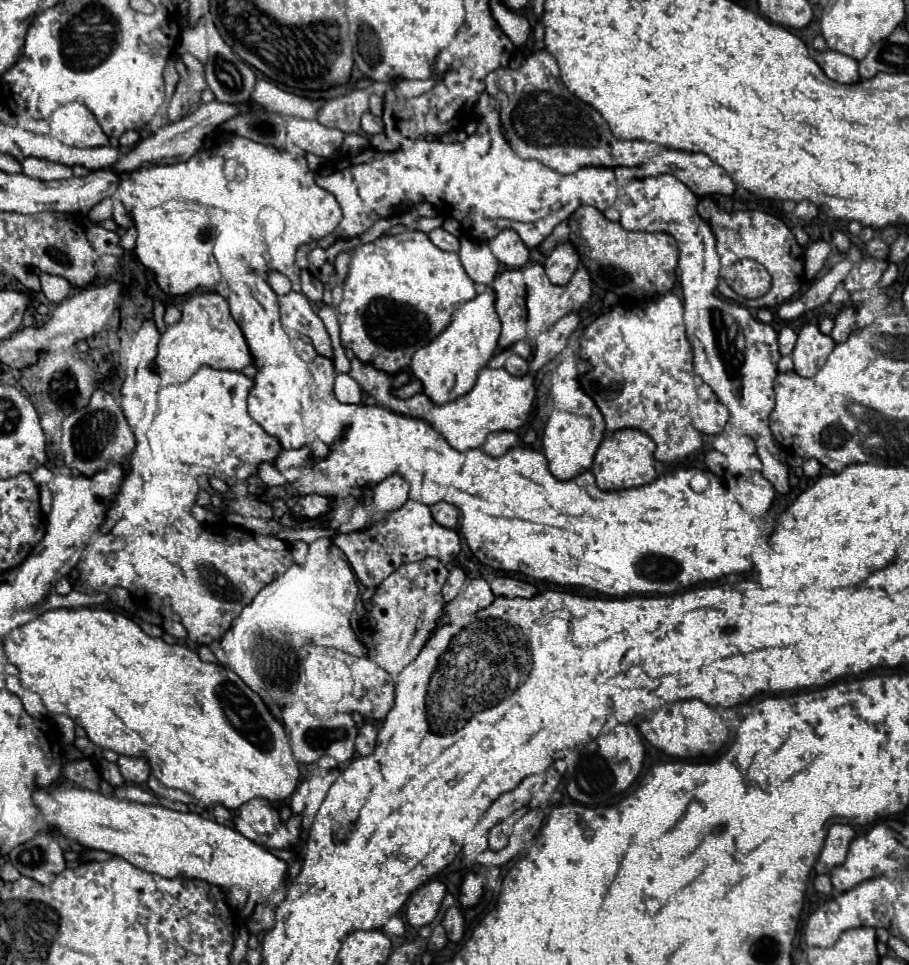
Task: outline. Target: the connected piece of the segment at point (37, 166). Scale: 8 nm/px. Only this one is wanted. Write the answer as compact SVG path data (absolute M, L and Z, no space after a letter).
M24 158L22 160L22 172L30 178L38 178L44 182L46 180L62 180L62 178L72 176L72 168L68 168L64 164L42 160L42 158Z

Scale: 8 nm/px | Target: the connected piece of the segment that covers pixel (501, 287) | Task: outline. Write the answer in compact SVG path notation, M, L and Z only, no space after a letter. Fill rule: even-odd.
M506 270L492 282L496 294L496 312L502 322L502 334L498 348L506 350L514 342L526 338L526 282L524 272Z

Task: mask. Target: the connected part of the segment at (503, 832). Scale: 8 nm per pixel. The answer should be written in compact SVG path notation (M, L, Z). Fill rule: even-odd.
M500 822L500 824L492 826L490 832L488 832L488 844L490 844L490 850L494 850L494 852L502 850L502 848L506 846L510 834L512 834L512 828L510 828L508 822Z

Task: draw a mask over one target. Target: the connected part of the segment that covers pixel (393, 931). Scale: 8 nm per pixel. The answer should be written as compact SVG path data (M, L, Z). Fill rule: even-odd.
M392 916L388 920L388 924L384 926L384 932L388 936L404 936L404 922L398 918L398 916Z

